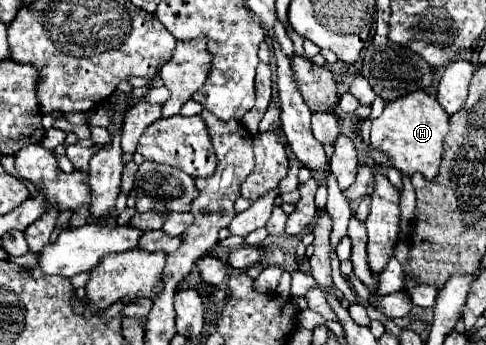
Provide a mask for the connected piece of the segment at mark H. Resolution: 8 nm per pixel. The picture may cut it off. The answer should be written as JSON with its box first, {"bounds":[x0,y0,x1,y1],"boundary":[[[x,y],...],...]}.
{"bounds":[371,92,449,180],"boundary":[[[427,92],[407,94],[405,98],[397,98],[397,102],[387,104],[383,114],[373,120],[371,146],[385,152],[389,164],[401,174],[413,176],[415,172],[419,172],[427,180],[433,180],[439,172],[447,130],[449,116],[445,114],[445,110],[441,110],[441,104],[433,96],[429,96]]]}

